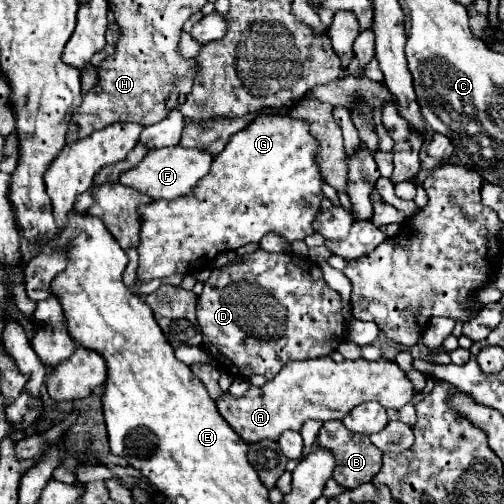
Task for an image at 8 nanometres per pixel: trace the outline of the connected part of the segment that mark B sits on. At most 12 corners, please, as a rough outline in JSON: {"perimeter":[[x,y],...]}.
{"perimeter":[[328,421],[318,445],[336,457],[334,479],[346,489],[370,483],[382,451],[342,421]]}

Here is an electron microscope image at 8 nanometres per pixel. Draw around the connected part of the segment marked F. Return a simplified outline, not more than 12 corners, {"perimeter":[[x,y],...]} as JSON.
{"perimeter":[[200,149],[148,151],[118,183],[178,199],[210,171]]}

